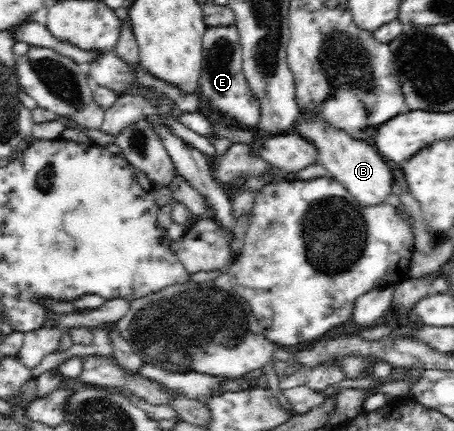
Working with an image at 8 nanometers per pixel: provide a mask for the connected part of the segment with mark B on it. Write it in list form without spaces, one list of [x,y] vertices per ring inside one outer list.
[[[303,116],[291,132],[297,133],[315,145],[319,152],[319,164],[327,168],[329,177],[336,179],[352,199],[363,207],[379,207],[393,193],[395,177],[387,160],[373,147],[371,141],[355,140],[347,132],[329,129],[324,121],[305,121]]]

